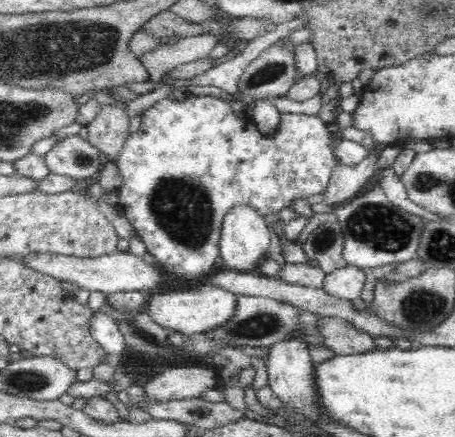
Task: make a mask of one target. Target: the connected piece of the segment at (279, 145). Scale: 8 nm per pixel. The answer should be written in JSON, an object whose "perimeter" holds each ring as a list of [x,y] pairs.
{"perimeter":[[[211,95],[191,96],[182,101],[165,98],[157,102],[157,104],[153,104],[151,108],[143,110],[139,129],[126,138],[126,142],[118,154],[116,165],[121,172],[123,182],[121,188],[117,190],[119,197],[117,208],[121,213],[125,214],[127,220],[132,224],[136,235],[146,244],[147,252],[151,256],[155,256],[159,268],[165,272],[165,276],[171,278],[171,282],[181,284],[185,288],[187,282],[201,280],[203,276],[211,274],[211,270],[215,268],[215,260],[219,258],[224,215],[227,214],[228,210],[231,210],[232,206],[238,203],[247,203],[247,205],[255,207],[259,214],[265,216],[271,213],[278,213],[282,208],[289,208],[295,200],[307,199],[313,194],[325,192],[332,171],[339,165],[336,154],[331,149],[333,144],[330,143],[328,124],[316,115],[280,113],[280,117],[281,122],[279,128],[277,128],[277,134],[269,136],[268,134],[263,134],[247,114],[242,117],[235,115],[233,109],[226,101]]]}

